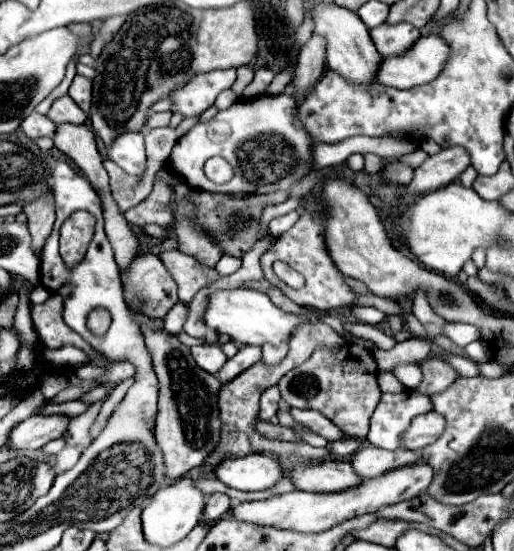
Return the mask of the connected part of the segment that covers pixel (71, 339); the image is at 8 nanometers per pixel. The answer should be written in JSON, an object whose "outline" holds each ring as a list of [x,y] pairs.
{"outline":[[[51,294],[49,300],[45,304],[37,304],[31,306],[31,318],[35,322],[35,330],[39,334],[39,342],[43,348],[55,350],[59,346],[65,344],[73,344],[77,348],[81,348],[89,360],[95,360],[95,350],[83,342],[83,338],[79,338],[79,334],[75,334],[65,322],[63,322],[63,302],[57,294]]]}

